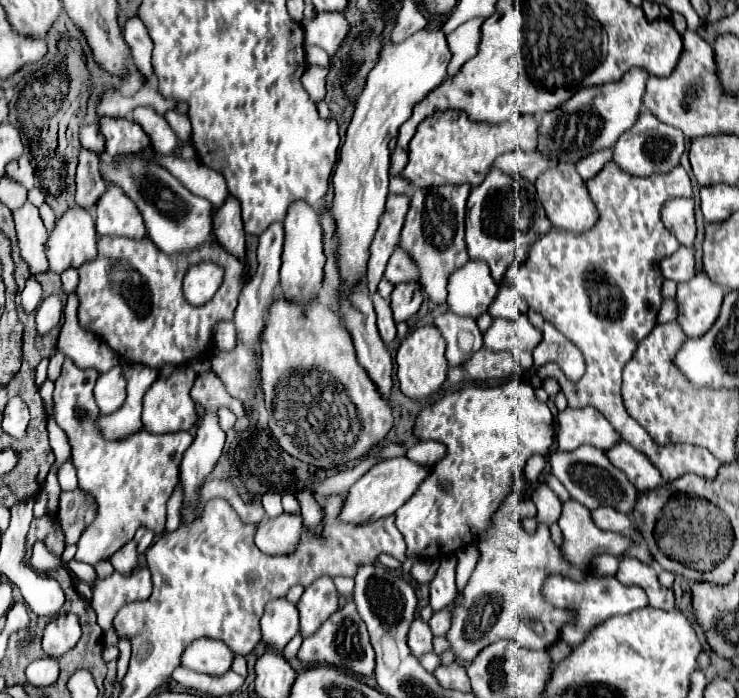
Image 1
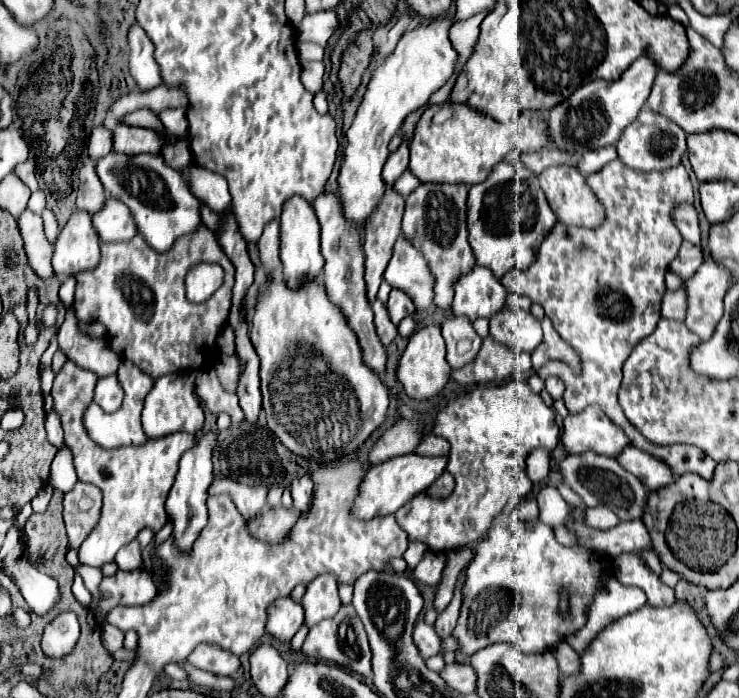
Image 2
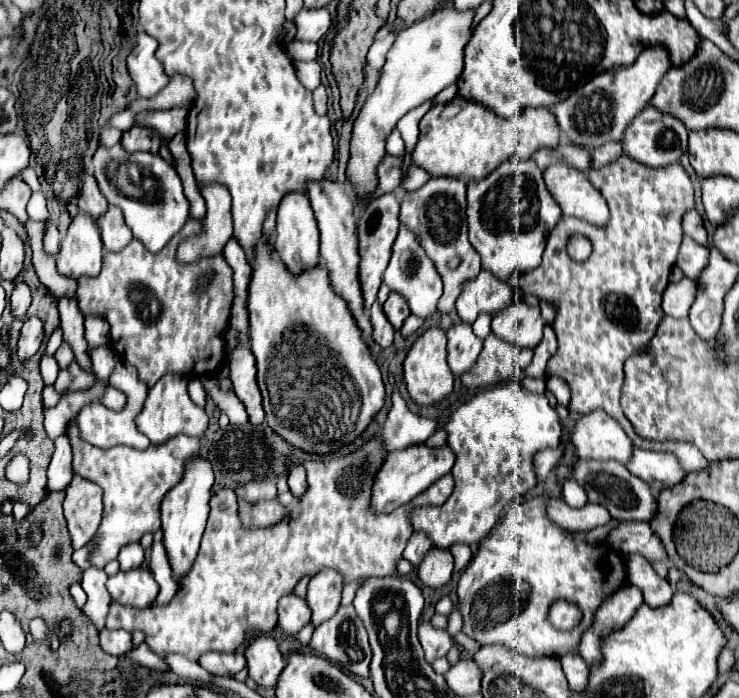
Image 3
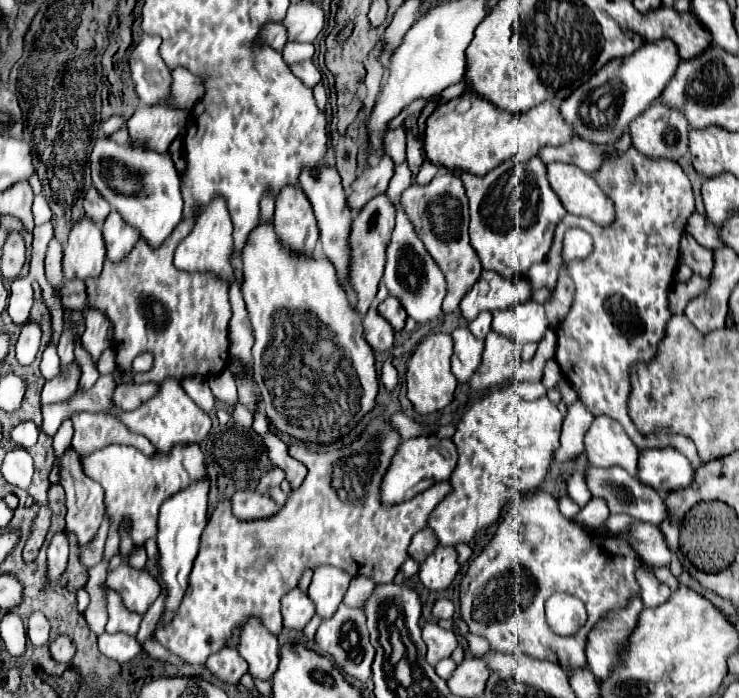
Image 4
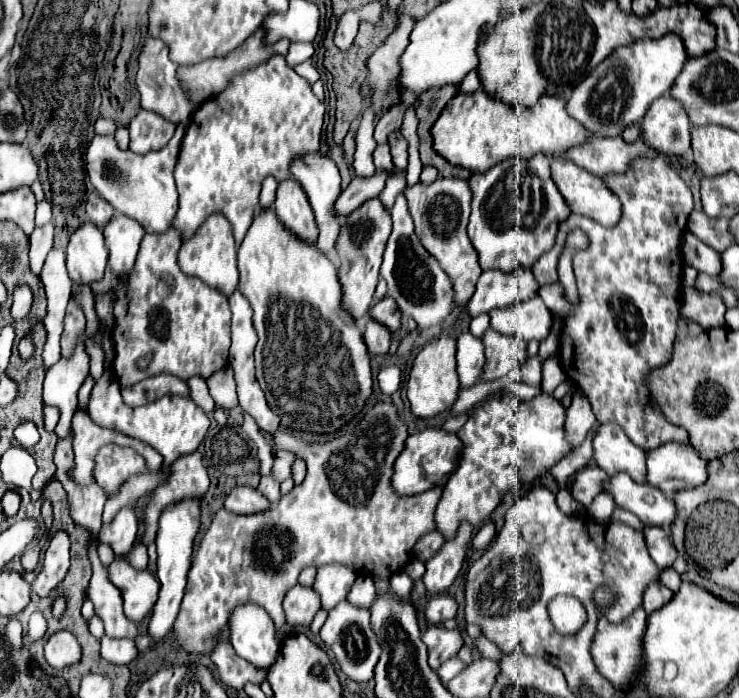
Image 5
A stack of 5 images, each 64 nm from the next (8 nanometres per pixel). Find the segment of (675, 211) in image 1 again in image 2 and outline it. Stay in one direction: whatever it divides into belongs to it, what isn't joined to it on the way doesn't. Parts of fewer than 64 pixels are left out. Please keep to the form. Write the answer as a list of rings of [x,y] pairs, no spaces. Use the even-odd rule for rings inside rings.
[[[678,206],[676,208],[676,226],[684,240],[700,244],[702,234],[700,234],[700,224],[698,224],[698,214],[694,206]]]

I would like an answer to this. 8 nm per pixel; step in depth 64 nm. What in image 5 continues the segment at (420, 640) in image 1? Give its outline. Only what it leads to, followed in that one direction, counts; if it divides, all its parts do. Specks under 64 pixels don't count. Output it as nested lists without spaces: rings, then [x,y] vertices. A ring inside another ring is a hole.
[[[430,626],[424,636],[424,644],[428,646],[428,664],[432,670],[438,670],[442,662],[454,658],[462,648],[462,636],[458,630],[446,630],[442,626]]]

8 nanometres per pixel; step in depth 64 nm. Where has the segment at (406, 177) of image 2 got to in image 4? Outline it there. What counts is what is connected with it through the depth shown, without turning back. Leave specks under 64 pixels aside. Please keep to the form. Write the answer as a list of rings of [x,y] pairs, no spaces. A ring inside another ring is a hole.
[[[424,162],[414,182],[418,182],[418,184],[428,184],[428,182],[438,174],[438,172],[440,172],[438,166],[434,166],[434,164],[430,164],[430,162]]]

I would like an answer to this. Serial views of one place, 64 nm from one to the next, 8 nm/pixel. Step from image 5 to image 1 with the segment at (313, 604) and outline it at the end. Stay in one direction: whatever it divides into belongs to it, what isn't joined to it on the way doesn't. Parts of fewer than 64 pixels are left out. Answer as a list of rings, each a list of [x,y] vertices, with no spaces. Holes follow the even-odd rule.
[[[276,598],[268,602],[264,616],[260,620],[260,628],[262,642],[282,650],[300,630],[300,612],[296,604],[288,602],[286,598]]]

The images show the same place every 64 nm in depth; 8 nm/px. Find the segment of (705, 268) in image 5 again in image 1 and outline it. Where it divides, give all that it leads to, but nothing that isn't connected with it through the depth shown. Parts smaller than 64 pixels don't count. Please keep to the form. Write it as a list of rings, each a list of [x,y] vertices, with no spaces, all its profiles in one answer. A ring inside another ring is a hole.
[[[680,246],[676,250],[676,254],[664,258],[662,264],[662,274],[664,278],[670,278],[674,282],[686,282],[690,278],[694,278],[696,274],[696,258],[694,258],[694,248],[688,246]]]

